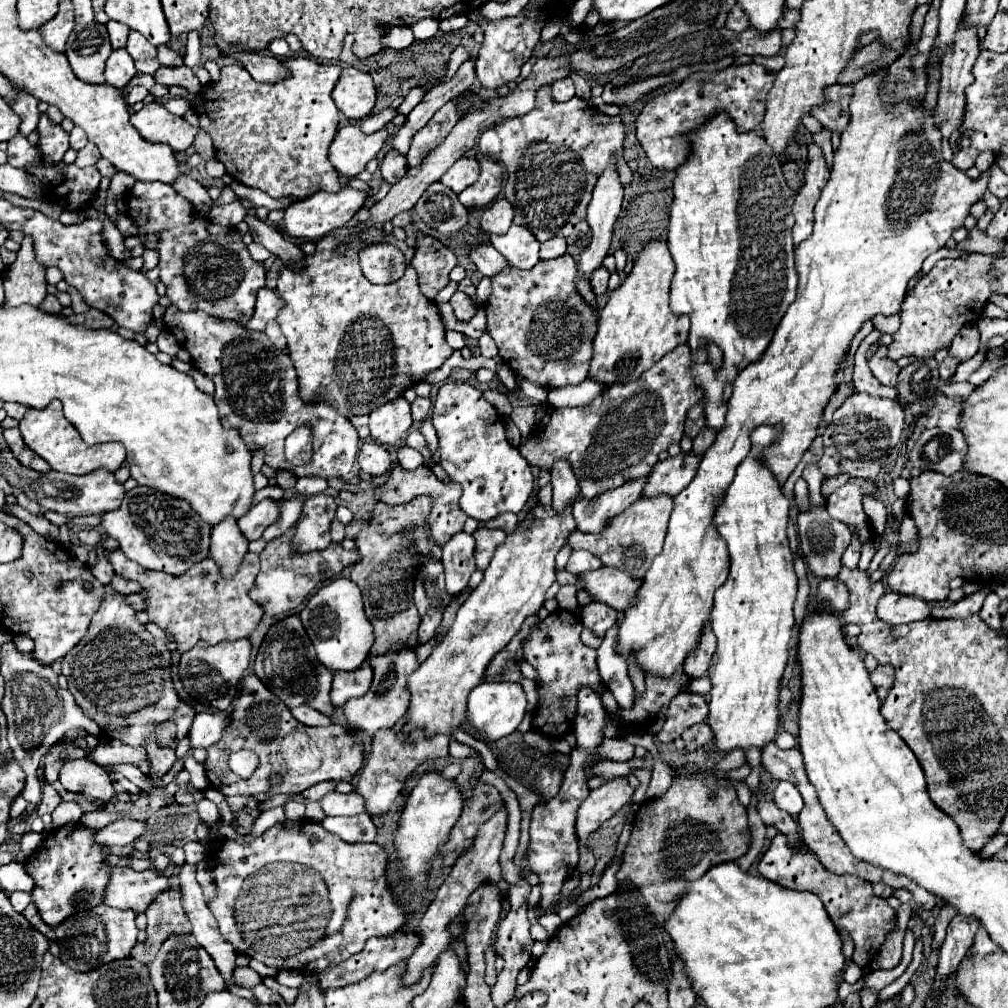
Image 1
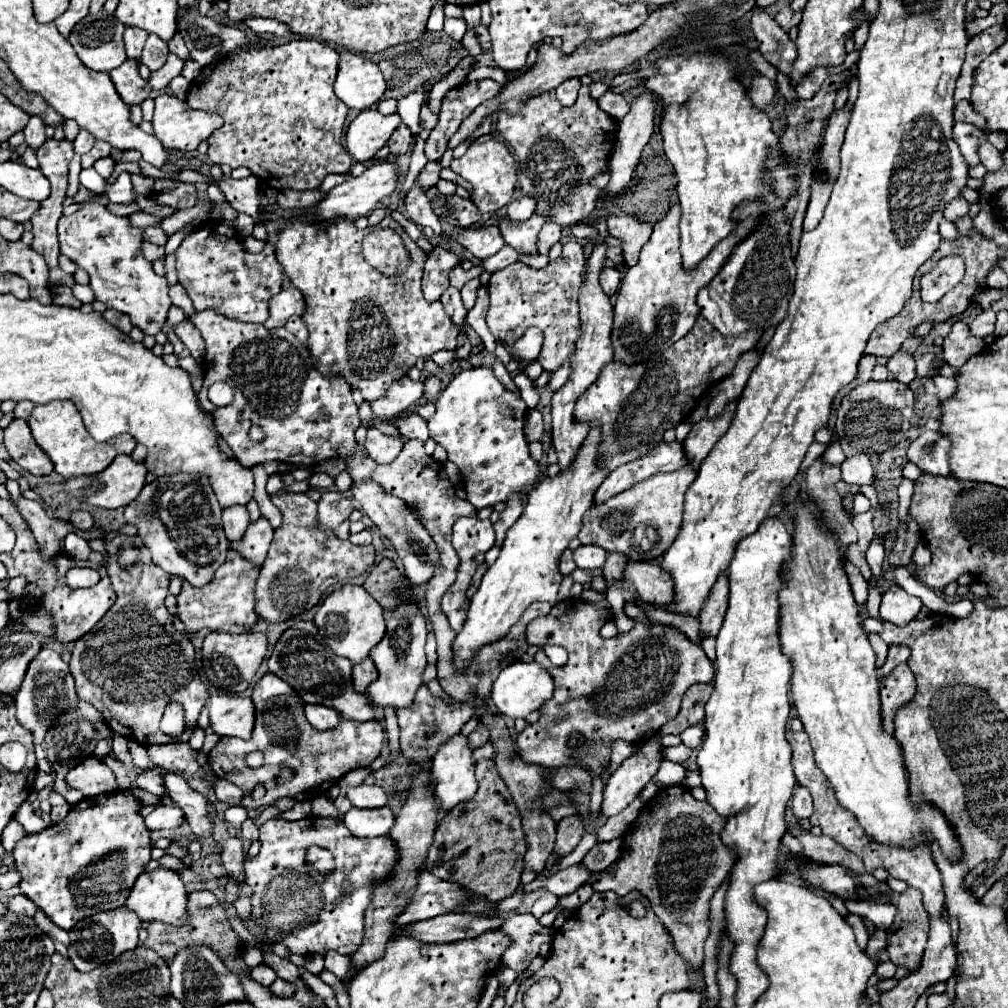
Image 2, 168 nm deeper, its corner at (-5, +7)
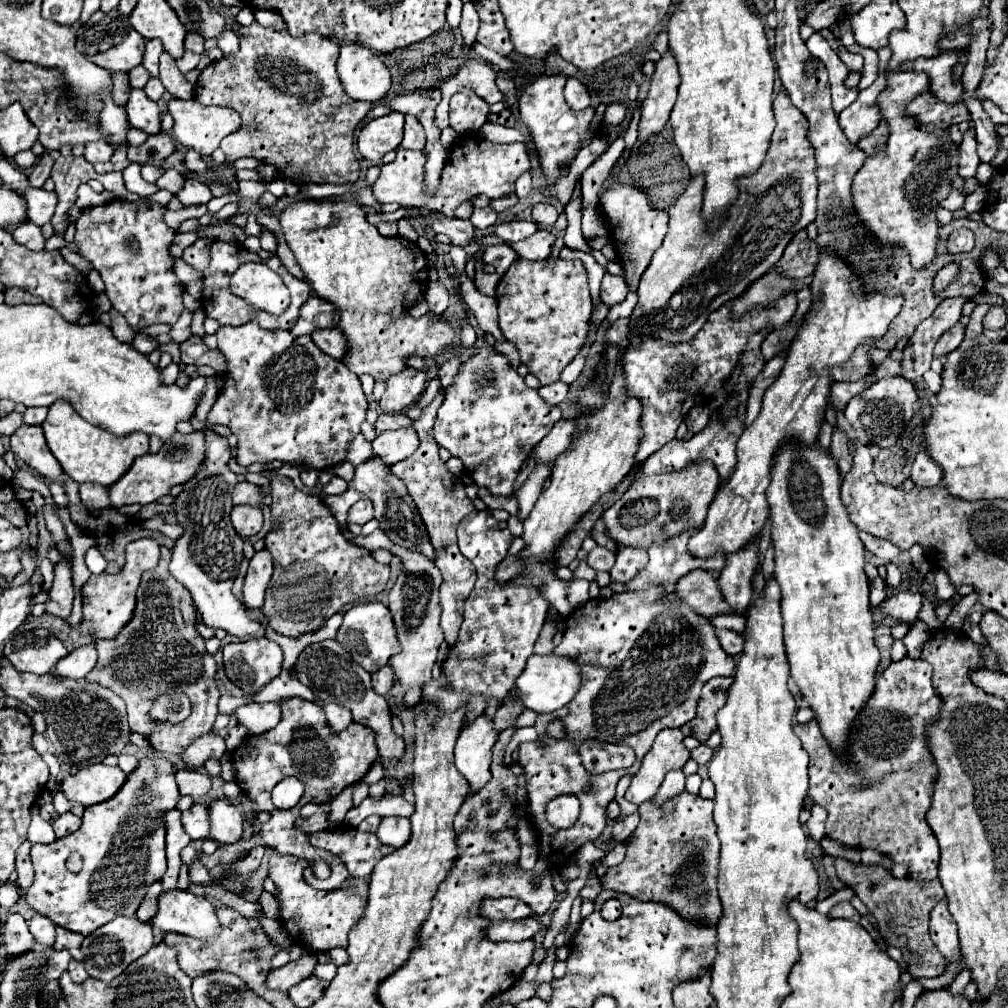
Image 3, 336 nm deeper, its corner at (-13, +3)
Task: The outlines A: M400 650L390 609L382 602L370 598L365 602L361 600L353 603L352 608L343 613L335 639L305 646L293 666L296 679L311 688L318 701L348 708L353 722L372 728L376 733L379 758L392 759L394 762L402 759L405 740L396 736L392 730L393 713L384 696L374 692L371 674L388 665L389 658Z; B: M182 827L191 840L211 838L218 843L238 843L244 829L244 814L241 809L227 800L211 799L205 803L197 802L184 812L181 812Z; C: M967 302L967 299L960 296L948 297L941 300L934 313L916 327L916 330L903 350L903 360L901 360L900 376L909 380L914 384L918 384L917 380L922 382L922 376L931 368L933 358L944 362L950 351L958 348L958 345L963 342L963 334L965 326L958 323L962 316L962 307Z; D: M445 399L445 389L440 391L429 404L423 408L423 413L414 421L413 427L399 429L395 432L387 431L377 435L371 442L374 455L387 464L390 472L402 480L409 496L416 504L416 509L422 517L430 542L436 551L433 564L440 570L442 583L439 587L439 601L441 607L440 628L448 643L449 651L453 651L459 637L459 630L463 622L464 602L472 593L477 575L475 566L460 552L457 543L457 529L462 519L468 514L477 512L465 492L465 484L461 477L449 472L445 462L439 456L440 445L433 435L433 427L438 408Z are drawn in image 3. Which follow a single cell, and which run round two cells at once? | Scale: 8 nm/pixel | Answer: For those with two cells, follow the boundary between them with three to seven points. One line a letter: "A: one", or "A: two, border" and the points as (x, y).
A: two, border (334, 639), (351, 657), (370, 674)
B: two, border (206, 802), (208, 810), (207, 837)
C: two, border (958, 324), (946, 331), (935, 342), (932, 351), (933, 357)
D: two, border (413, 426), (418, 439), (417, 448), (408, 457), (397, 461), (389, 467)

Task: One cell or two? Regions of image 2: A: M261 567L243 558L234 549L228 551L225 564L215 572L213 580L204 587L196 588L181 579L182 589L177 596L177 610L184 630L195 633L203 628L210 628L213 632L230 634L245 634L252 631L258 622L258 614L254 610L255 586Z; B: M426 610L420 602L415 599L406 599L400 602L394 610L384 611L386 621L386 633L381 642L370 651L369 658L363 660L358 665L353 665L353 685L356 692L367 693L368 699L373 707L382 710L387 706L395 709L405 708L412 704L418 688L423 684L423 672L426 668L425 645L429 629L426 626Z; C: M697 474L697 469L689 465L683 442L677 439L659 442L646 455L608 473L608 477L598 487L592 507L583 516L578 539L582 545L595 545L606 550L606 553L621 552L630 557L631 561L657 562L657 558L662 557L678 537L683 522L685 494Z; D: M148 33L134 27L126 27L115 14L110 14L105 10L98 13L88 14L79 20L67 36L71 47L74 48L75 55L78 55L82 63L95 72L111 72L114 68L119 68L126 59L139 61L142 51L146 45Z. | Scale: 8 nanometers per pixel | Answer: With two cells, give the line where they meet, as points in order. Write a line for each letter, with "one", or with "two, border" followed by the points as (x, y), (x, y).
A: one
B: two, border (369, 658), (375, 665), (377, 676), (367, 687), (367, 692)
C: two, border (688, 465), (669, 472), (658, 471), (602, 503), (593, 505)
D: two, border (126, 27), (122, 34), (122, 39), (127, 58)

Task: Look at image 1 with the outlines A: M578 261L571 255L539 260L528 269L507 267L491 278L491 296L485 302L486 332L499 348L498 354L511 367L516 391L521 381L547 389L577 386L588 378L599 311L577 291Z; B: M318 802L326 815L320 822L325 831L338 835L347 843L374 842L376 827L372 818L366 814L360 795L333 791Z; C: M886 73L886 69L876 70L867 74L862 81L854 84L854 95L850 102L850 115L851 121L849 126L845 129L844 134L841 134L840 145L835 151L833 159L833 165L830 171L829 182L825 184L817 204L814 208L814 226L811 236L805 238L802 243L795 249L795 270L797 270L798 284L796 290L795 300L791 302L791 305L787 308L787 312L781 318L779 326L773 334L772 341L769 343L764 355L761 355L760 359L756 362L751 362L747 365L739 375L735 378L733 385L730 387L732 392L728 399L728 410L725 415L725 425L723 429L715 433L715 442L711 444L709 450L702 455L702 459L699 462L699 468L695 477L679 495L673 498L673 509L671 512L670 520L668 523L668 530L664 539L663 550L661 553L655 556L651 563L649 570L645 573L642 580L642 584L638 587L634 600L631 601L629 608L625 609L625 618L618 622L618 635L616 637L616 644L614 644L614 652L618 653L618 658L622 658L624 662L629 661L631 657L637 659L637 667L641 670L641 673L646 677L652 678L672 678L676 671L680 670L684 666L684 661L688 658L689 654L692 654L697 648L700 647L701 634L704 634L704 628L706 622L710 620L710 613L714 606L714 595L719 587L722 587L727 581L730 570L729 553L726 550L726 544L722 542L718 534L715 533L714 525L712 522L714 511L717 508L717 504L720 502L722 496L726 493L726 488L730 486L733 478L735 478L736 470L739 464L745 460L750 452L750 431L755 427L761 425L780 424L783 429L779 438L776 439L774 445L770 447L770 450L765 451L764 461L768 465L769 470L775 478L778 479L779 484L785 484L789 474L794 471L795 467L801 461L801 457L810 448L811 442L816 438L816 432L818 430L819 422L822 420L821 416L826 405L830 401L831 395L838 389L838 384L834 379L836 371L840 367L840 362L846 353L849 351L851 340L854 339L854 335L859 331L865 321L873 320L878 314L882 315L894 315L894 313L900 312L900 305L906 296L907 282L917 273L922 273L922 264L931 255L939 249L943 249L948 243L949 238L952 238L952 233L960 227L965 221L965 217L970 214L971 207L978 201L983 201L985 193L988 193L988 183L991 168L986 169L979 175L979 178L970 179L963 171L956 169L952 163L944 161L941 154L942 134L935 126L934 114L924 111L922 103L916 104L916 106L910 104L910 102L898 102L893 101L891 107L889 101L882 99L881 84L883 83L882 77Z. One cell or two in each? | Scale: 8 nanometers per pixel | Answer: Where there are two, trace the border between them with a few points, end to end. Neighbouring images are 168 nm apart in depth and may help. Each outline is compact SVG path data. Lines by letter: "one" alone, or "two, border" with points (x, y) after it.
A: one
B: two, border (364, 812), (361, 811), (351, 815), (326, 816)
C: one

